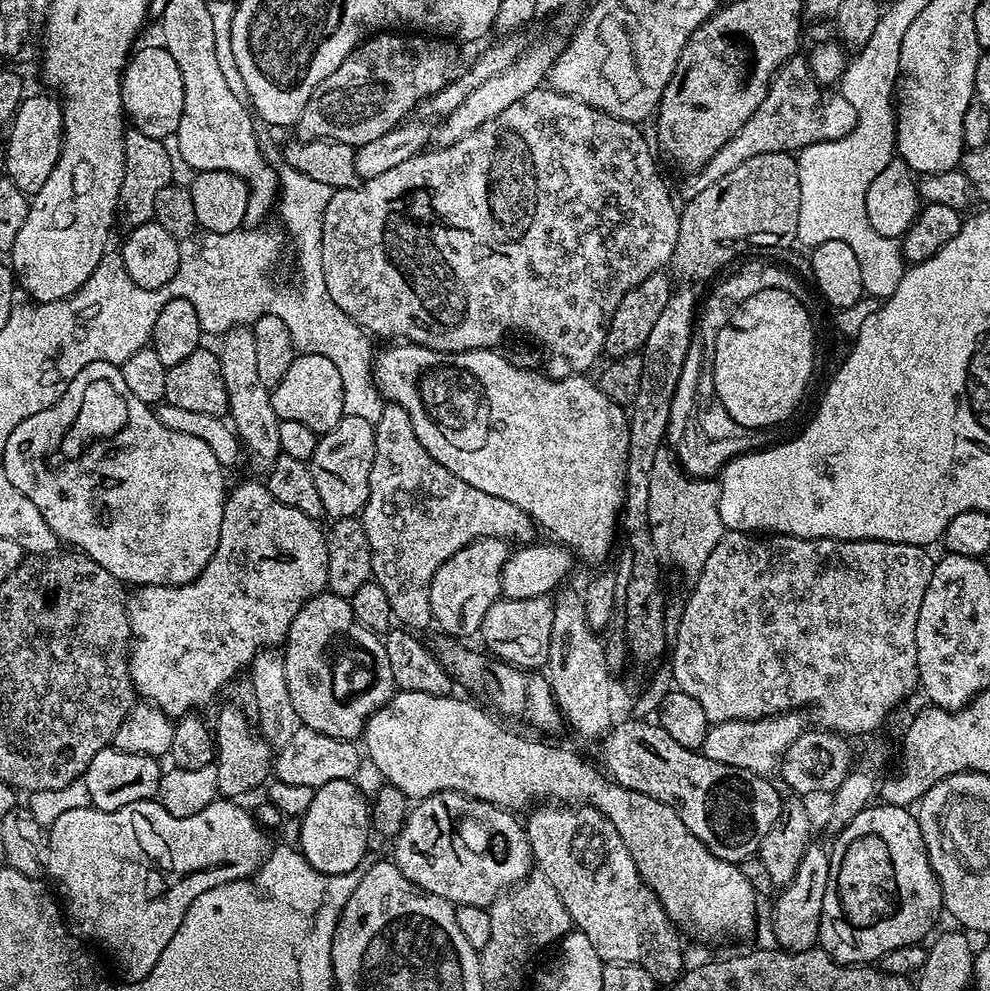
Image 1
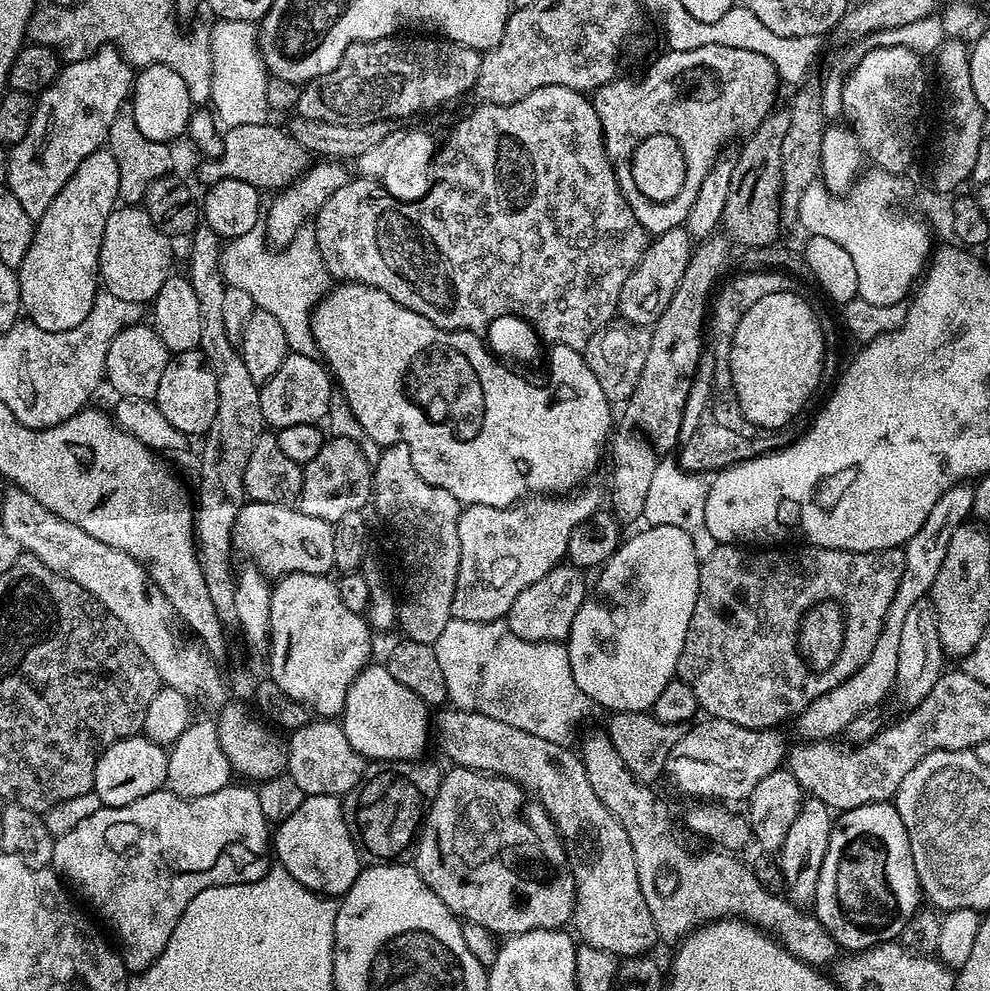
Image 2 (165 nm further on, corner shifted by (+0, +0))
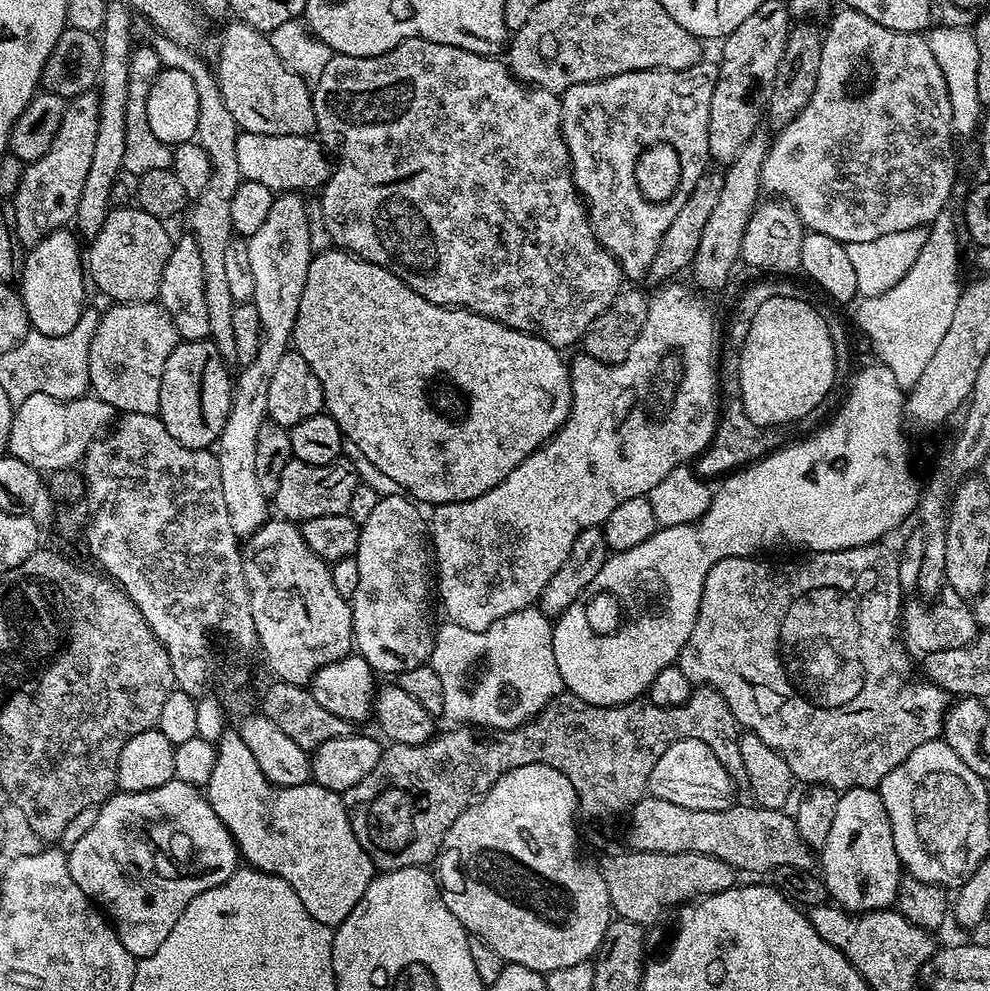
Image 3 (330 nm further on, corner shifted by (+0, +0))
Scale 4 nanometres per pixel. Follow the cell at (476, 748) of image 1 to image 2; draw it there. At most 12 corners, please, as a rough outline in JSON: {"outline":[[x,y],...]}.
{"outline":[[391,667],[361,670],[346,738],[372,762],[419,761],[430,706]]}

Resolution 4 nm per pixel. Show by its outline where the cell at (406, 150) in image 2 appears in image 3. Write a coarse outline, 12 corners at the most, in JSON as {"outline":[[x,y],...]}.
{"outline":[[241,132],[241,177],[274,194],[323,189],[334,167],[312,136]]}

